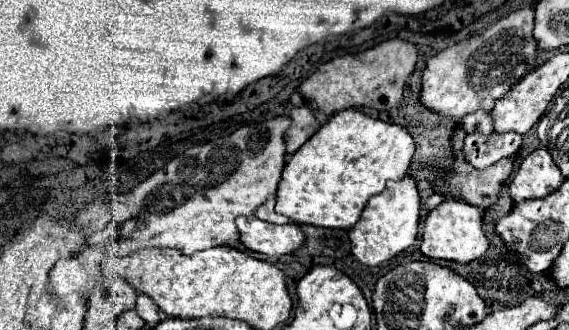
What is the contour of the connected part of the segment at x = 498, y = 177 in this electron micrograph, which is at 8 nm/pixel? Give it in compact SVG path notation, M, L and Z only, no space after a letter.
M456 126L454 134L452 134L452 152L454 152L454 166L450 170L446 170L446 176L444 180L442 178L434 178L432 180L432 188L434 192L440 192L444 194L444 198L454 198L454 200L462 200L466 204L472 204L480 210L486 210L490 206L494 206L498 202L498 196L500 196L500 190L504 186L504 182L508 180L510 172L512 172L512 162L514 158L504 158L502 162L490 166L488 170L474 170L470 164L464 162L464 154L462 154L462 142L464 142L464 136L466 132Z

